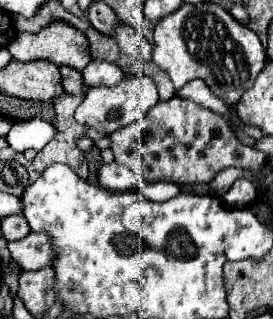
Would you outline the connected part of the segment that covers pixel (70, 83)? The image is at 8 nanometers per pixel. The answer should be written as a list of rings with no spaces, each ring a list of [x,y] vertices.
[[[61,66],[61,76],[63,76],[63,88],[67,94],[79,94],[83,96],[85,92],[85,84],[83,84],[83,76],[79,70],[75,68],[67,68],[67,66]]]

